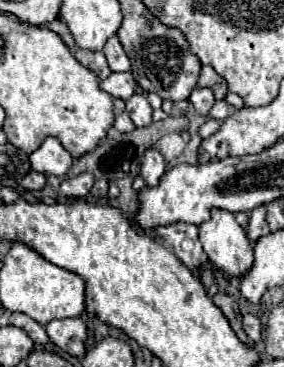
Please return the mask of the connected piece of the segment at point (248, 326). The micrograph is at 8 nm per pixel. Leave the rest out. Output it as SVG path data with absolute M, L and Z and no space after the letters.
M243 315L243 329L253 341L261 339L261 323L255 315Z

